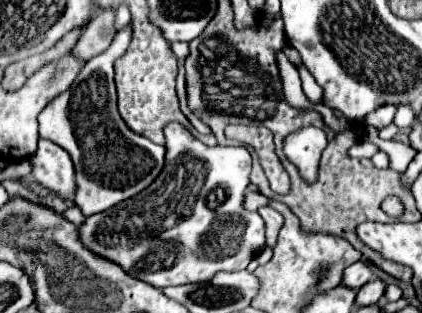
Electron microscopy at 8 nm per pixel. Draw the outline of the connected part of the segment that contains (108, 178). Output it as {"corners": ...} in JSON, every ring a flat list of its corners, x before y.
{"corners":[[126,24,110,44,110,48,92,58,74,80,72,88,52,100,38,116,40,138,52,140,70,152,76,168,76,204,84,216,92,216,120,204,142,192,162,170,164,146,150,142,146,136,132,132,122,120,116,106,114,62,130,44,132,24]]}

